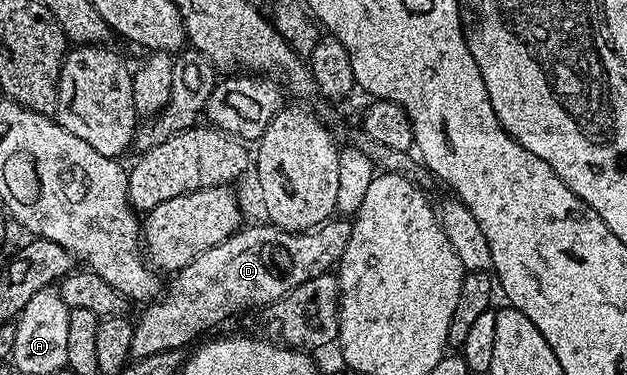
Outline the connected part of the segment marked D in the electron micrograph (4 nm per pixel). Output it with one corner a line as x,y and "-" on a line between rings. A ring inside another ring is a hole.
346,219
325,221
317,229
309,229
306,233
289,233
269,223
261,224
247,224
228,239
224,239
224,243
216,243
216,247
208,247
208,251
200,251
200,255
196,255
192,263
188,263
169,278
170,286
167,289
165,286
161,296
149,302
143,308
146,310
134,321
131,358
156,355
169,349
185,350
184,347
189,341
197,342
197,337
205,329
228,320
233,313
238,313
241,309
261,310
269,307
284,295
288,295
288,291
296,291
300,283
308,283
308,279
316,279
316,275
331,272
344,255
344,247
348,247
350,238
350,221

